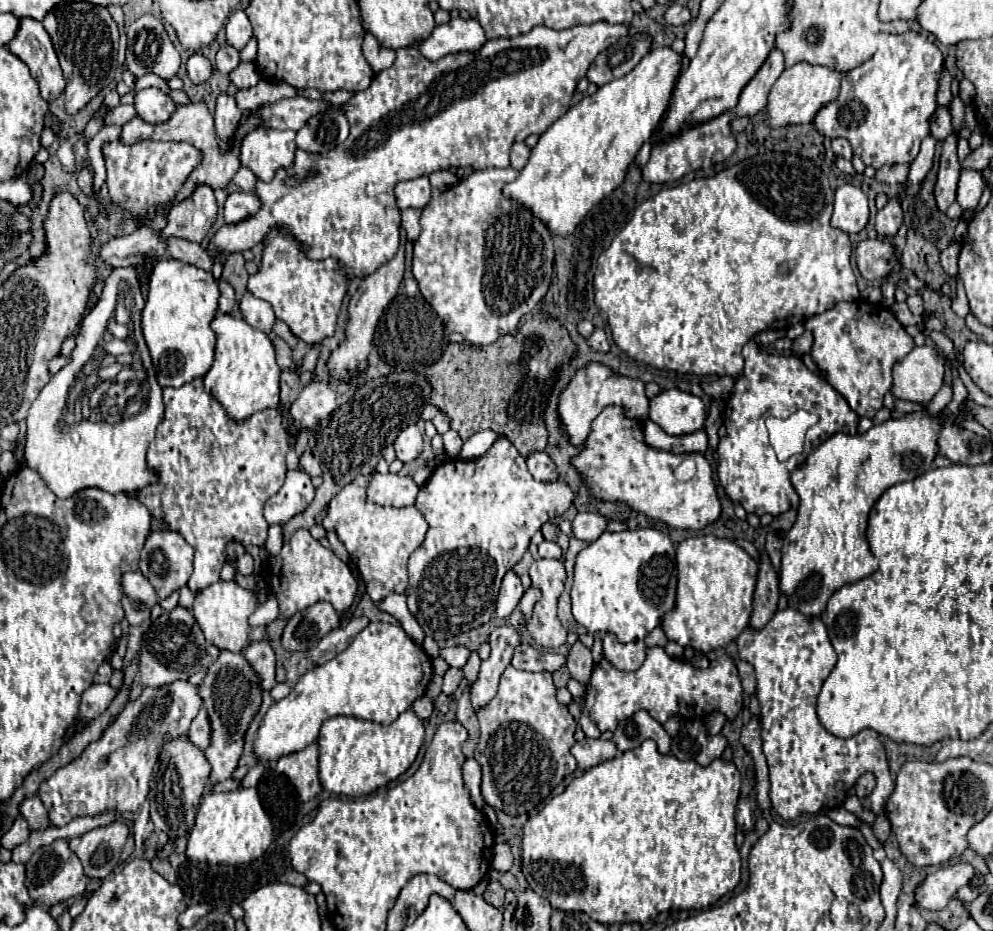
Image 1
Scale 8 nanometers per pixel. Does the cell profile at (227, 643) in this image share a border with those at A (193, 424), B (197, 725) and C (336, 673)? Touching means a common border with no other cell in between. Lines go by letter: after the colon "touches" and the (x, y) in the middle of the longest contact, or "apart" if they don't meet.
A: touches (207, 585)
B: apart
C: apart

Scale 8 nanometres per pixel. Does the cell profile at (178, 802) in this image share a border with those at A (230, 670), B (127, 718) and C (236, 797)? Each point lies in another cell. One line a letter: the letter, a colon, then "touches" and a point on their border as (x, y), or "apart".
A: touches (210, 765)
B: touches (158, 758)
C: touches (196, 812)

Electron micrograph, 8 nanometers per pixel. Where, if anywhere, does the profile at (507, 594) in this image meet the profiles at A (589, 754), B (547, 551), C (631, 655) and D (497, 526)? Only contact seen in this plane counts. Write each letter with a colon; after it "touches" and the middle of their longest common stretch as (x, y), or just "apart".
A: apart
B: apart
C: apart
D: touches (499, 589)

